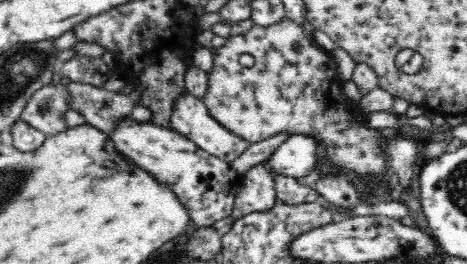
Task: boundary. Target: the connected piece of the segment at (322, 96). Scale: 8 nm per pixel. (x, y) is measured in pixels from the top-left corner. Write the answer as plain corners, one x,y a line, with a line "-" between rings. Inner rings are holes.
284,17
284,21
280,21
280,23
276,23
274,25
268,25
268,27
262,27
255,25
250,29
250,31
235,35
228,36
227,42
220,48
212,48
213,52
213,67
208,74
208,85
207,92
204,94
203,102
206,106
208,112
210,112
210,116
214,118
214,120
218,121
220,125
223,125
226,129
229,129
232,133
235,133
237,136
242,137
246,141
250,143
256,143
262,141
263,139
269,138
278,132
288,132
288,135
294,134
306,134
308,136
312,136
316,138
316,142
318,145
320,143
325,143
327,146
325,159
322,167
322,174
326,172
342,172
348,173
348,171
355,171
360,174
377,174
377,173
387,173
390,171
387,165
387,155
385,154
385,138
382,132
382,129
370,128
366,126
362,120
359,122
351,122
351,120
356,120
355,114
358,114
359,117
363,117
363,120
367,118
367,115
361,115
360,109
358,105
352,104
350,100
347,99
346,95
342,91
342,86
344,84
344,80
338,76
338,72
336,72
336,64
334,63
334,58
328,52
325,52
318,44
316,44
314,38
310,36
310,28
308,26
300,26
294,23
291,19
287,19
-
242,53
248,53
248,55
252,55
254,57
254,65
252,67
245,67
240,64
240,55

